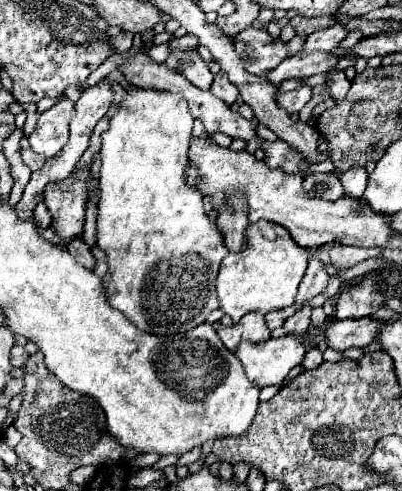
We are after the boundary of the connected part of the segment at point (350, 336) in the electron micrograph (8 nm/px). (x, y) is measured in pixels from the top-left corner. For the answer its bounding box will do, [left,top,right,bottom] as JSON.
[325,319,381,351]

